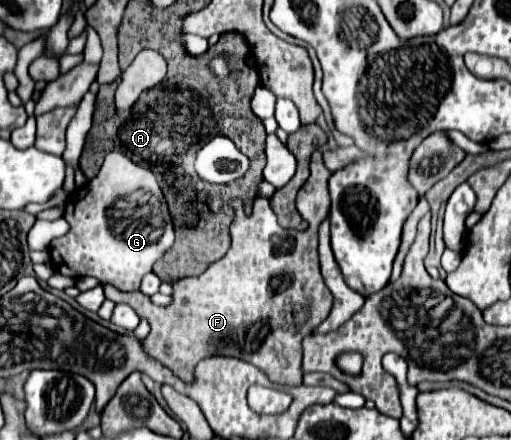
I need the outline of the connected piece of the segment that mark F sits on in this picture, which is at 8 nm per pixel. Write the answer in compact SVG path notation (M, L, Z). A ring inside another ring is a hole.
M313 151L311 155L311 175L297 193L295 207L309 221L309 227L305 231L293 231L279 227L277 216L270 206L269 199L257 197L253 203L251 215L235 215L231 223L231 247L227 255L199 277L185 277L173 283L171 293L171 305L157 307L149 301L147 295L141 291L129 291L123 293L115 289L113 285L103 285L105 297L113 303L127 303L131 305L139 317L145 317L153 325L153 333L147 335L143 341L145 353L165 367L169 367L179 379L193 381L193 367L209 357L209 355L225 355L225 357L237 357L245 359L247 363L253 363L273 383L281 385L301 385L303 373L301 373L301 341L305 335L309 335L331 311L333 295L327 289L321 271L319 271L319 255L317 255L317 229L321 221L329 213L329 189L327 179L331 173L325 169L321 161L321 151ZM315 281L315 303L311 297L311 283Z

